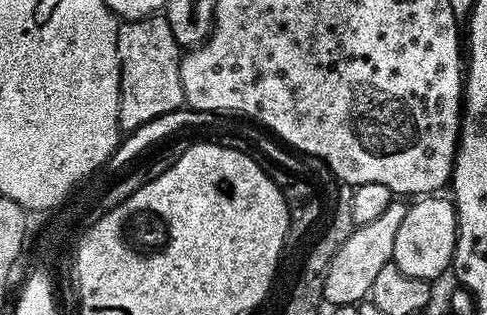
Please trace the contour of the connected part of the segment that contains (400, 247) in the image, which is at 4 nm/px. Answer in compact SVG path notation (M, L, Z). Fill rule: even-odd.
M422 197L411 202L406 208L406 216L396 232L393 262L408 277L420 277L435 281L451 270L454 261L454 246L458 236L458 214L449 198ZM414 203L414 204L413 204Z

